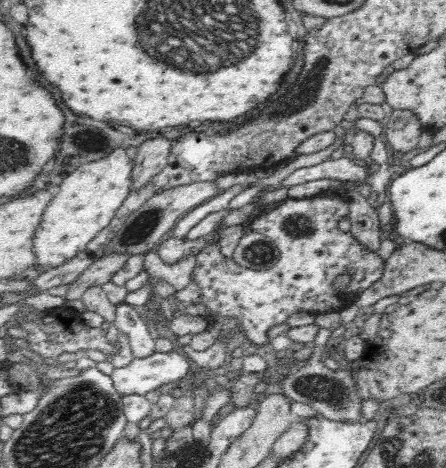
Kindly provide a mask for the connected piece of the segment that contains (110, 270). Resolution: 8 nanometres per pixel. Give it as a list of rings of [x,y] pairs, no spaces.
[[[111,253],[95,260],[85,268],[76,282],[69,283],[66,300],[80,299],[84,291],[91,286],[103,286],[110,282],[112,274],[120,270],[130,258],[130,254]]]

